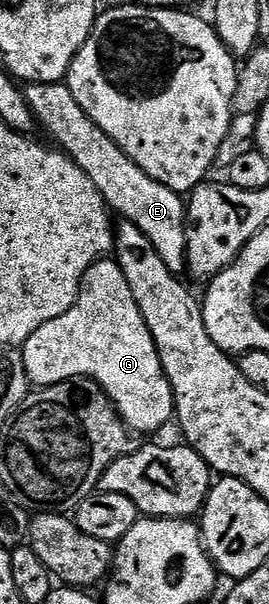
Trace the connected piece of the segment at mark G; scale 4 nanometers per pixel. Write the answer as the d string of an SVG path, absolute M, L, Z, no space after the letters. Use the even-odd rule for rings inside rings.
M114 258L98 259L80 281L75 304L61 313L61 317L45 321L37 333L25 340L21 350L28 380L36 388L52 387L70 379L92 379L101 385L119 412L119 418L132 432L159 431L175 419L175 394L165 377L157 345L153 345L149 325L145 325L145 317L141 317L141 309L137 309L137 300L129 289L129 281L125 281L125 273L121 273L121 265Z

